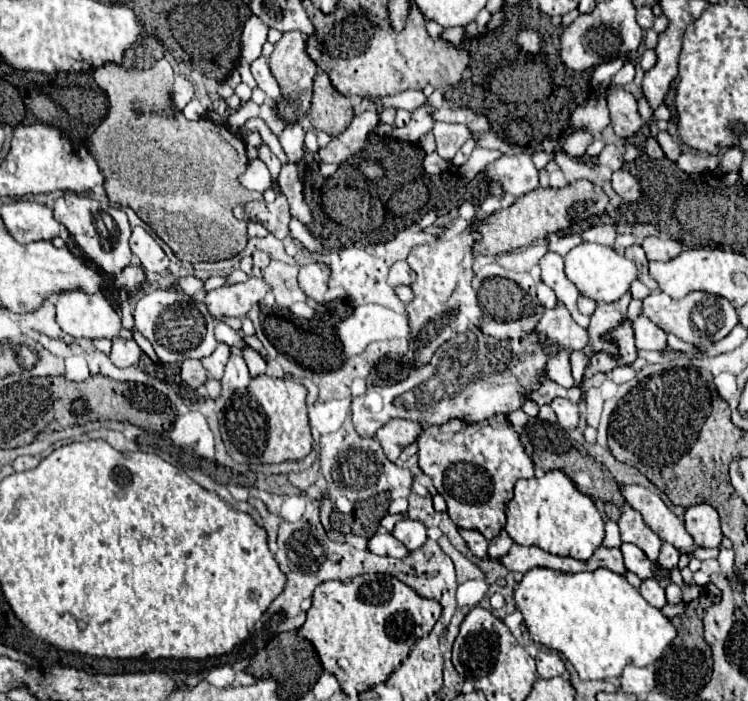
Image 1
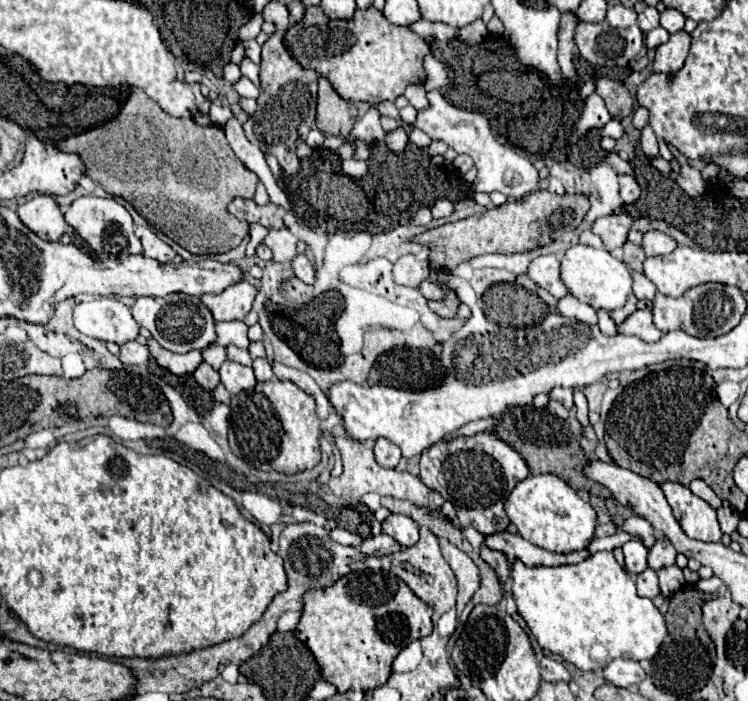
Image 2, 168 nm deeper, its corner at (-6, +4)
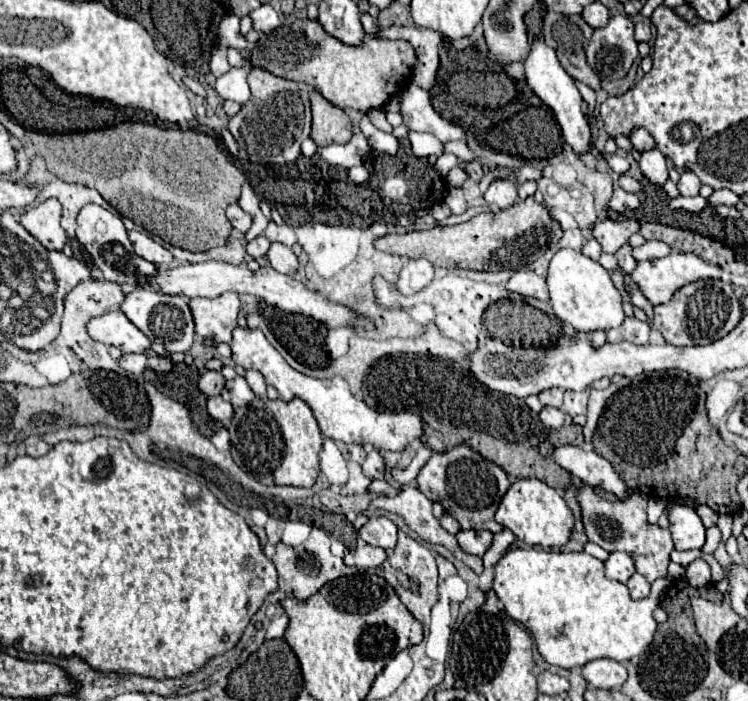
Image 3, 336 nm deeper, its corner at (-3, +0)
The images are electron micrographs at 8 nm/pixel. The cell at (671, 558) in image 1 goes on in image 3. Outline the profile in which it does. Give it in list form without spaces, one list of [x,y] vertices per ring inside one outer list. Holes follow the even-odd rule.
[[[583,486],[583,490],[577,494],[577,500],[581,504],[583,512],[583,524],[585,524],[585,534],[591,542],[599,544],[607,552],[615,550],[625,550],[635,558],[635,568],[639,574],[647,578],[649,584],[653,584],[657,578],[667,576],[667,566],[669,566],[669,554],[673,550],[673,538],[667,528],[651,526],[647,522],[647,496],[637,492],[635,496],[627,498],[625,502],[607,502],[599,498],[591,486]]]

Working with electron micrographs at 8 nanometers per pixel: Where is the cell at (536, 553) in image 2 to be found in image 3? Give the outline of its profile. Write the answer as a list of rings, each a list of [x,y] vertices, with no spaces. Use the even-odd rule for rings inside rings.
[[[461,530],[457,534],[457,540],[467,554],[483,556],[493,544],[493,534],[489,530]]]

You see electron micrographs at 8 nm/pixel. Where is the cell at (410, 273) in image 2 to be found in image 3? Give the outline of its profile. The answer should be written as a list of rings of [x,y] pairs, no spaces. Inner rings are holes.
[[[423,258],[407,260],[399,272],[397,290],[405,296],[415,294],[421,288],[425,288],[431,280],[433,280],[433,266],[427,260],[423,260]]]

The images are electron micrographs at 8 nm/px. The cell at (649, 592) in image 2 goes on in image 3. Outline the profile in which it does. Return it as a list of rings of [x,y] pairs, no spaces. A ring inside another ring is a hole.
[[[633,574],[627,580],[627,586],[629,586],[629,592],[631,592],[633,600],[641,600],[641,598],[649,596],[649,592],[651,592],[651,584],[641,574]]]

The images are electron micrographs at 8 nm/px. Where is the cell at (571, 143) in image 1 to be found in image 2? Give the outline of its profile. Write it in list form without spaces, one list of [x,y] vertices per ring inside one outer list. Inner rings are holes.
[[[614,118],[614,120],[610,120],[602,130],[600,130],[600,134],[602,136],[610,136],[610,138],[622,138],[624,136],[624,126],[620,124],[620,120],[618,118]]]

